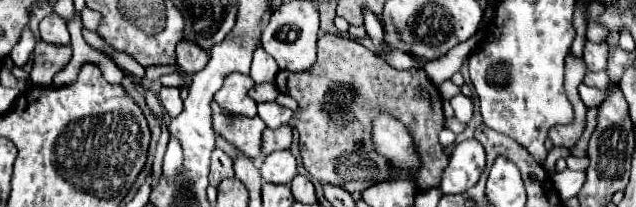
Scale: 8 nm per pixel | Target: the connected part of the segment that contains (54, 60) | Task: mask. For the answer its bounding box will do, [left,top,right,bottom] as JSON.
[31,42,71,86]

